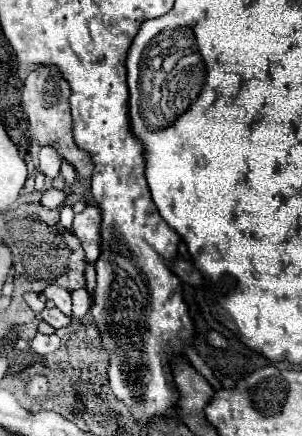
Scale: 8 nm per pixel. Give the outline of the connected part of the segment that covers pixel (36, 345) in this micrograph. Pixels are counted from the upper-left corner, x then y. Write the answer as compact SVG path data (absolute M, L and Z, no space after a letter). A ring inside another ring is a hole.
M37 334L35 338L31 338L31 350L39 356L47 356L59 350L59 338L57 334L45 336L45 334Z

